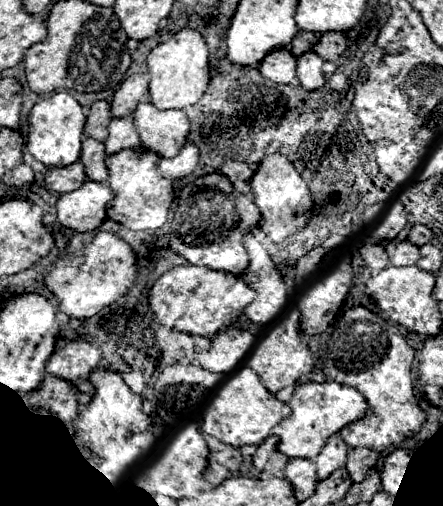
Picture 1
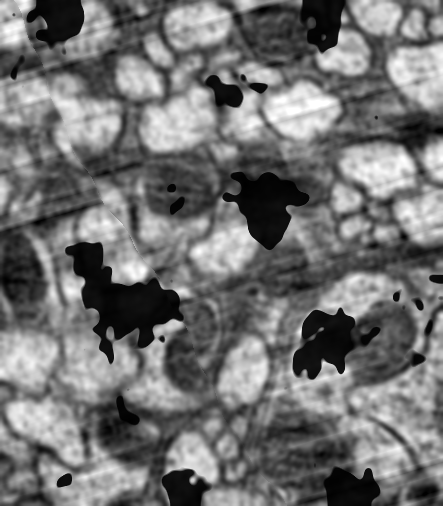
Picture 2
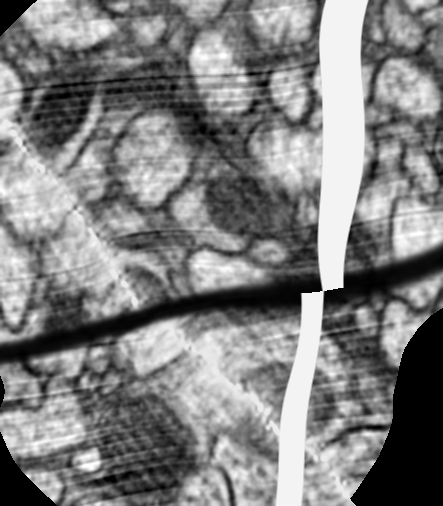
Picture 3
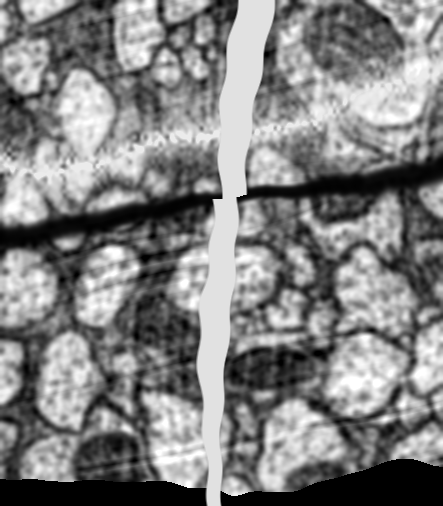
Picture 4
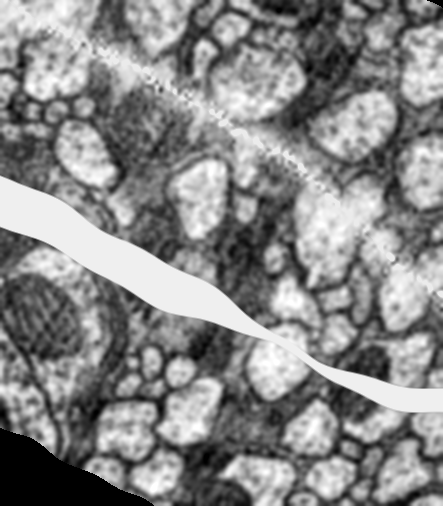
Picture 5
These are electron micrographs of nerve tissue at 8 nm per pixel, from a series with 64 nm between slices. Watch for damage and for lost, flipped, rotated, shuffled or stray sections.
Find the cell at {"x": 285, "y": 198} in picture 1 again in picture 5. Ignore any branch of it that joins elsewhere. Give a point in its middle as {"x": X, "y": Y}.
{"x": 200, "y": 193}

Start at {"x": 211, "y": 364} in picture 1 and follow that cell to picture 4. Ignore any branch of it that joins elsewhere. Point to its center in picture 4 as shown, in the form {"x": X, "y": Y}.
{"x": 286, "y": 311}

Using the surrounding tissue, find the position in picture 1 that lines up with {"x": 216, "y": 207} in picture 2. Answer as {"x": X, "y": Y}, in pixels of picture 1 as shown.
{"x": 244, "y": 194}

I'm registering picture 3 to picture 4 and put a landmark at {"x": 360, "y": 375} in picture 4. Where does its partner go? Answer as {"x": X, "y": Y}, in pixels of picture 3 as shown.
{"x": 25, "y": 197}

